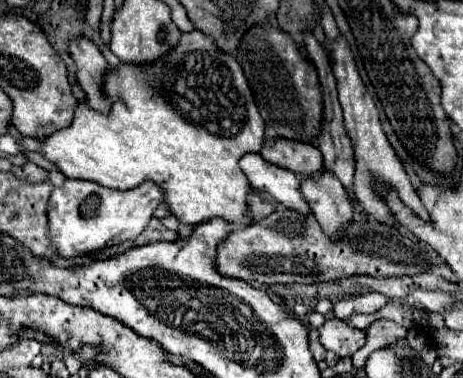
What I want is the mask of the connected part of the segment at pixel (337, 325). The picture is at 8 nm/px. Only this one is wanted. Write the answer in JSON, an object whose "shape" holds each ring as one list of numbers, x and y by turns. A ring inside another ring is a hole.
{"shape":[[342,319,326,321,318,331,324,349,334,351,338,357,352,357,366,343,365,331,352,329]]}

